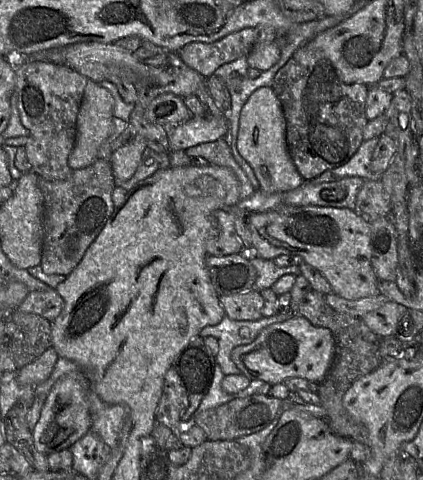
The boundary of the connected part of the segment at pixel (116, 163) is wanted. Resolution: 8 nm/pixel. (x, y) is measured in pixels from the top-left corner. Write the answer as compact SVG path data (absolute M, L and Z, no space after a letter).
M136 135L131 141L118 148L110 158L114 179L129 180L137 170L143 150L147 146L148 141Z

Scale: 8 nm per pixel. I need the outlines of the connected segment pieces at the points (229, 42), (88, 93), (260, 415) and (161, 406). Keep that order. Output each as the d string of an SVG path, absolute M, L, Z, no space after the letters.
M256 27L244 28L212 43L190 42L176 53L188 67L208 78L221 65L247 56L256 38Z
M88 79L78 112L75 144L68 157L72 170L85 168L98 159L101 145L115 128L113 109L111 93Z
M256 393L249 397L233 399L228 403L196 414L194 423L204 431L207 440L236 440L262 430L274 419L278 419L281 411L282 400Z
M171 366L165 374L163 392L156 409L157 422L175 430L188 408L187 391L177 370Z

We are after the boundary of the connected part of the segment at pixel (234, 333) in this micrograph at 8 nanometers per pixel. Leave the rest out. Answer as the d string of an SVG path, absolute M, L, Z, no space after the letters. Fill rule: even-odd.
M289 310L270 317L263 316L256 321L238 321L230 319L225 314L220 323L204 327L199 335L202 338L215 337L219 343L219 351L215 356L216 363L225 375L239 375L241 371L231 359L232 350L237 346L252 343L266 327L282 323L293 316L294 314Z

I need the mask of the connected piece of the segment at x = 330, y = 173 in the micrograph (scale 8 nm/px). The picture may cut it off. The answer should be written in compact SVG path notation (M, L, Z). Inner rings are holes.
M379 137L363 141L355 154L343 165L327 170L310 180L312 184L334 182L346 177L361 177L365 180L372 179L370 163Z

